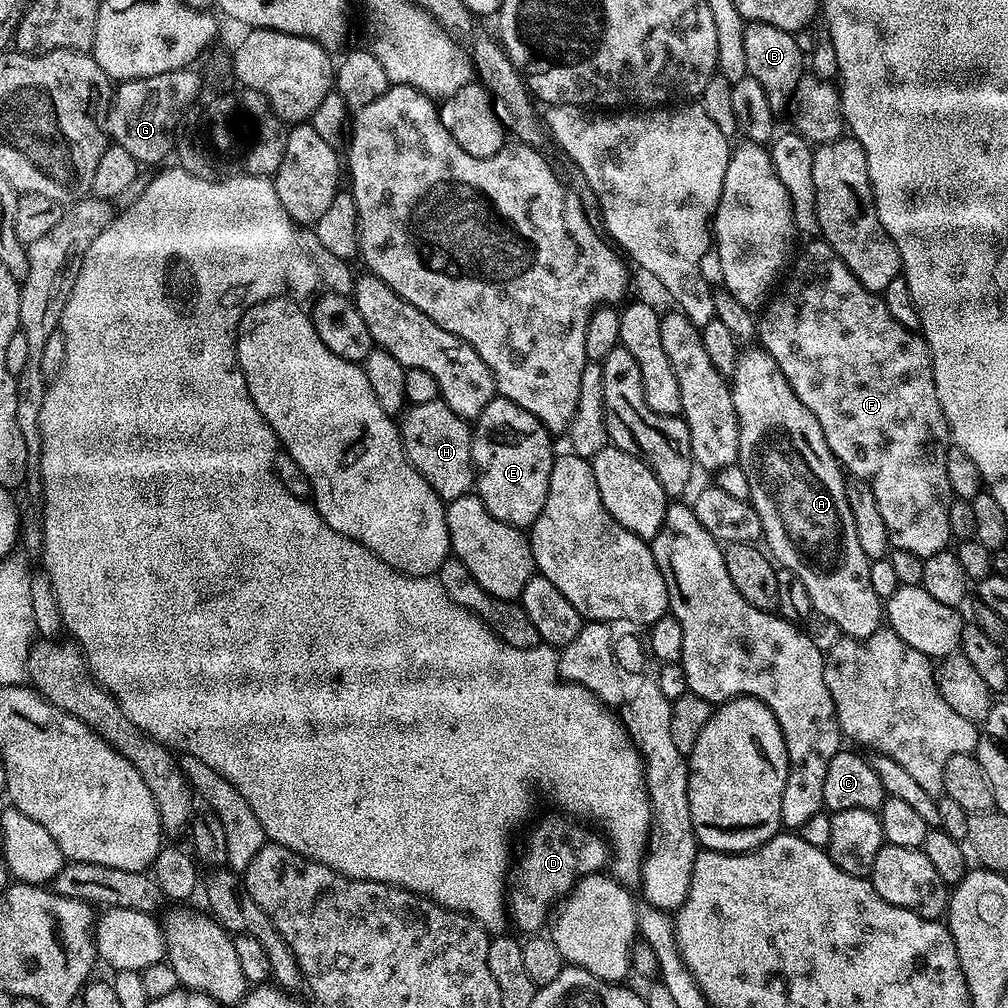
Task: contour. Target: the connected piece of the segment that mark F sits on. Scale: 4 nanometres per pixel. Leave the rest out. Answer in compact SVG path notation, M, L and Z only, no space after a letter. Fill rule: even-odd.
M817 242L812 244L804 253L795 257L791 265L792 277L783 281L784 289L780 297L769 299L766 307L758 316L758 340L765 352L768 352L778 362L786 382L798 394L802 406L818 418L818 426L822 426L822 434L826 434L826 442L830 450L836 455L837 460L855 479L865 480L874 490L874 498L878 502L878 511L882 513L882 522L886 522L888 542L892 548L910 550L910 554L918 554L925 558L931 558L934 554L945 551L949 547L948 542L953 539L950 526L950 508L954 501L950 490L950 478L946 478L946 454L950 447L950 433L948 431L948 419L944 417L942 406L938 402L938 390L934 386L934 370L928 343L924 341L919 331L902 326L886 310L886 302L875 292L868 292L854 278L854 274L836 257L836 252L829 244Z

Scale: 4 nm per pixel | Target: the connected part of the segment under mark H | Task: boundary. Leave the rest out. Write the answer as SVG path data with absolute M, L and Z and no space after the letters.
M439 399L425 404L408 404L398 420L400 440L404 443L404 452L409 462L416 467L418 474L430 482L430 486L440 495L440 499L447 502L454 498L469 495L474 488L474 469L472 466L472 428L469 421L464 420L450 406Z

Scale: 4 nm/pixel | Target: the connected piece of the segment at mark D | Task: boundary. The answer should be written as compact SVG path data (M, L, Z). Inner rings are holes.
M571 819L544 820L532 832L528 845L524 848L524 857L515 861L510 872L510 883L506 888L506 907L510 913L510 920L513 925L524 931L524 934L536 934L545 927L554 905L567 896L568 892L576 885L576 881L582 876L590 876L601 871L600 868L609 861L610 852L605 841L599 836L594 836L584 828L571 824Z

